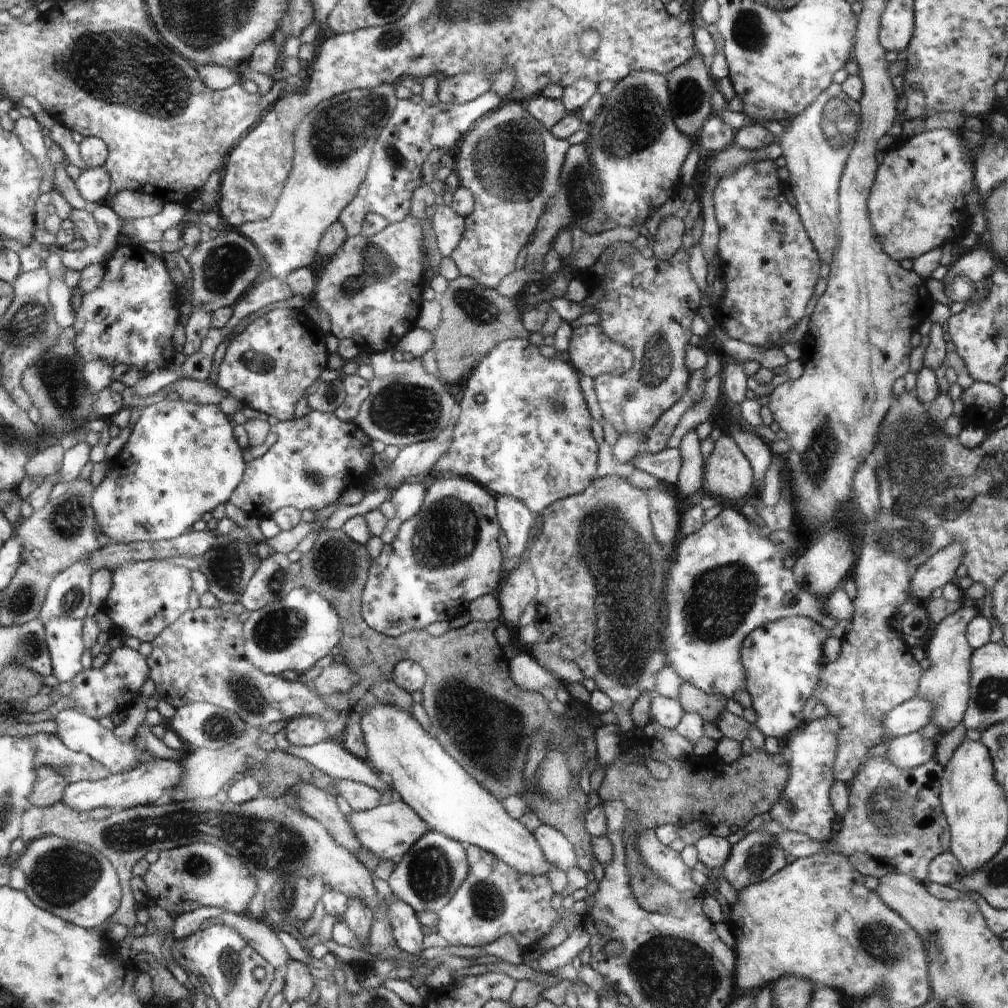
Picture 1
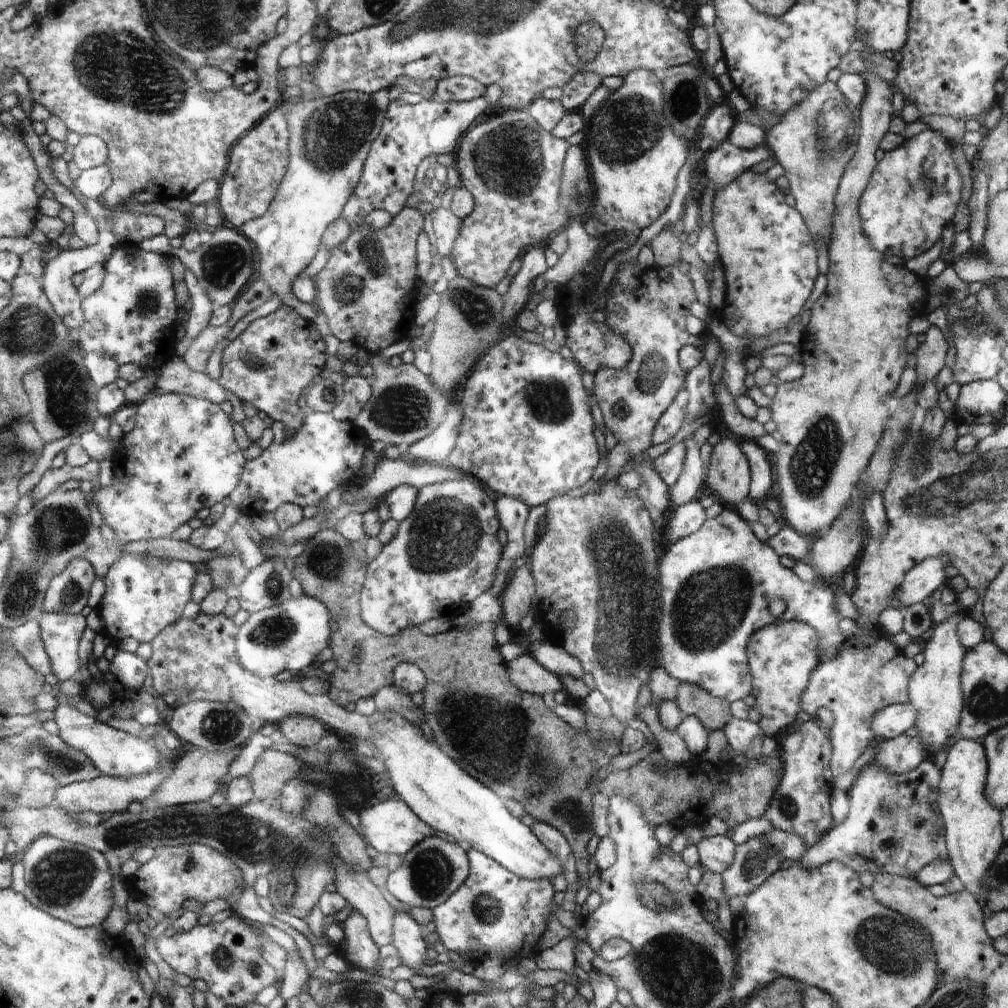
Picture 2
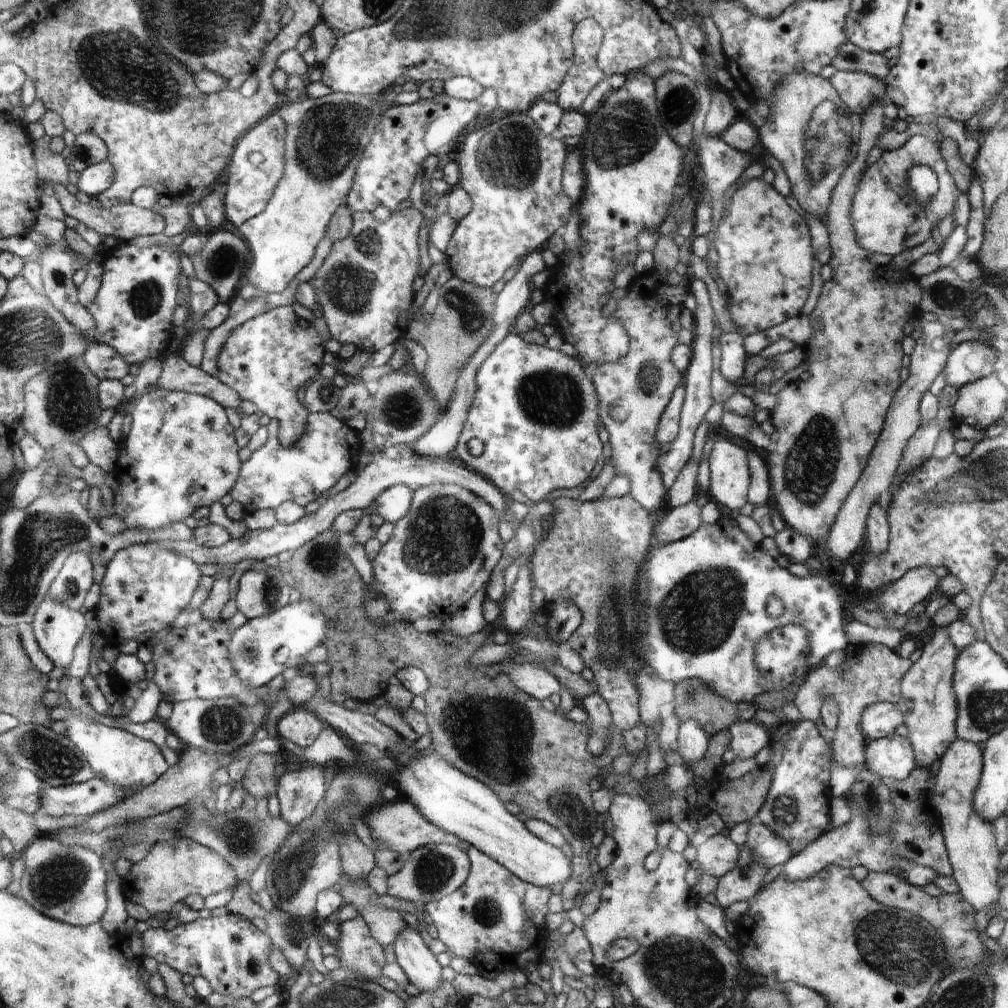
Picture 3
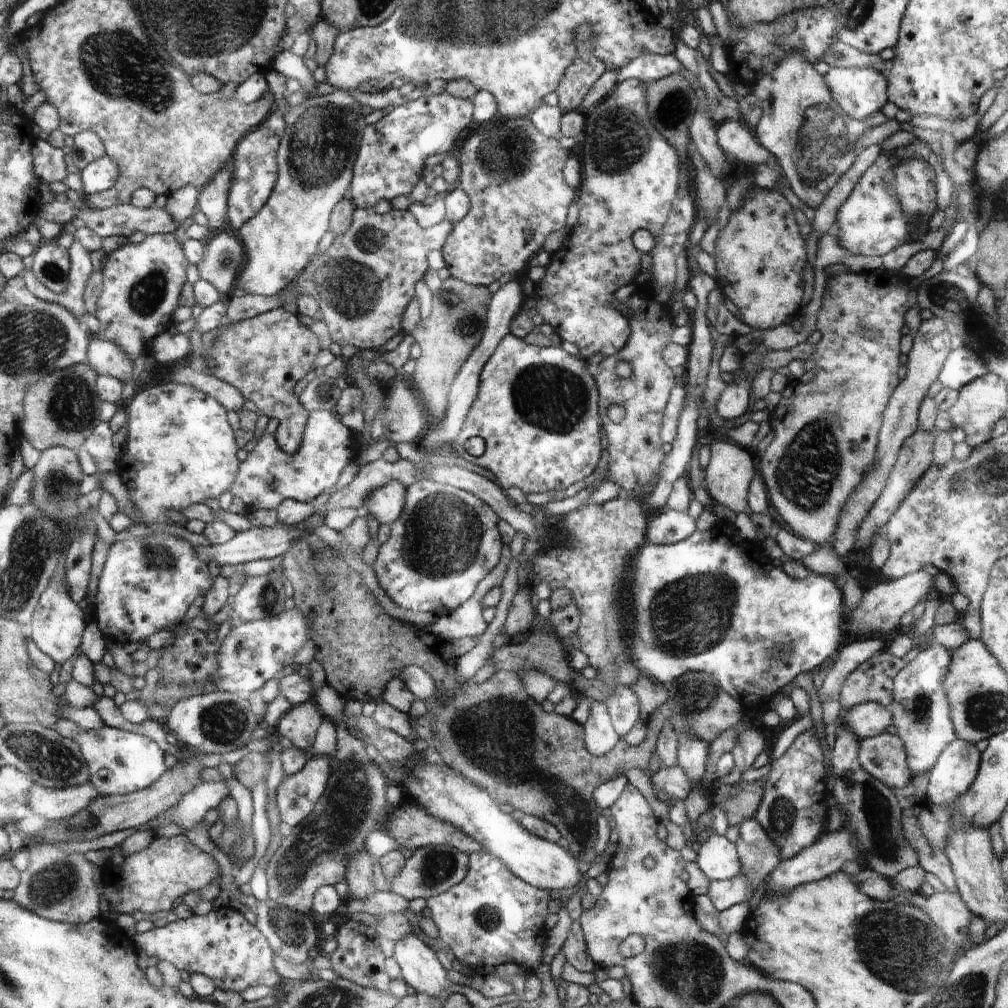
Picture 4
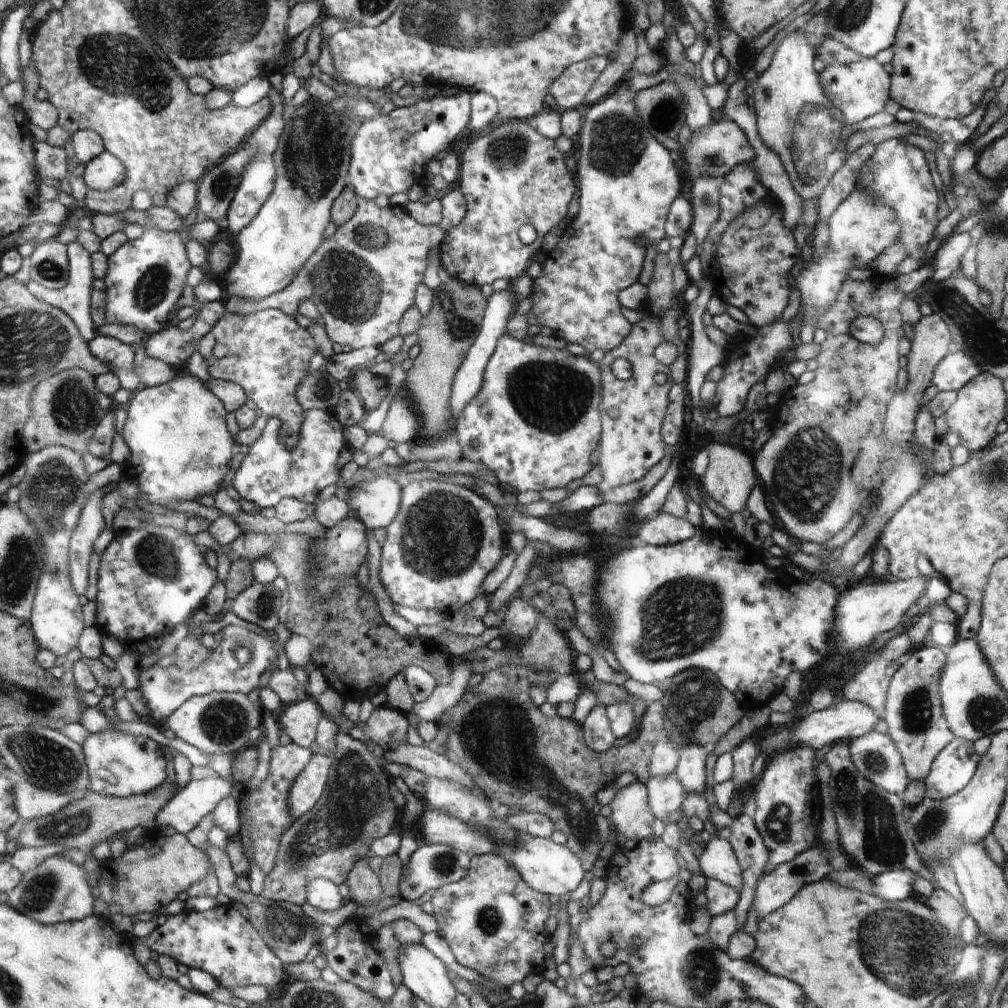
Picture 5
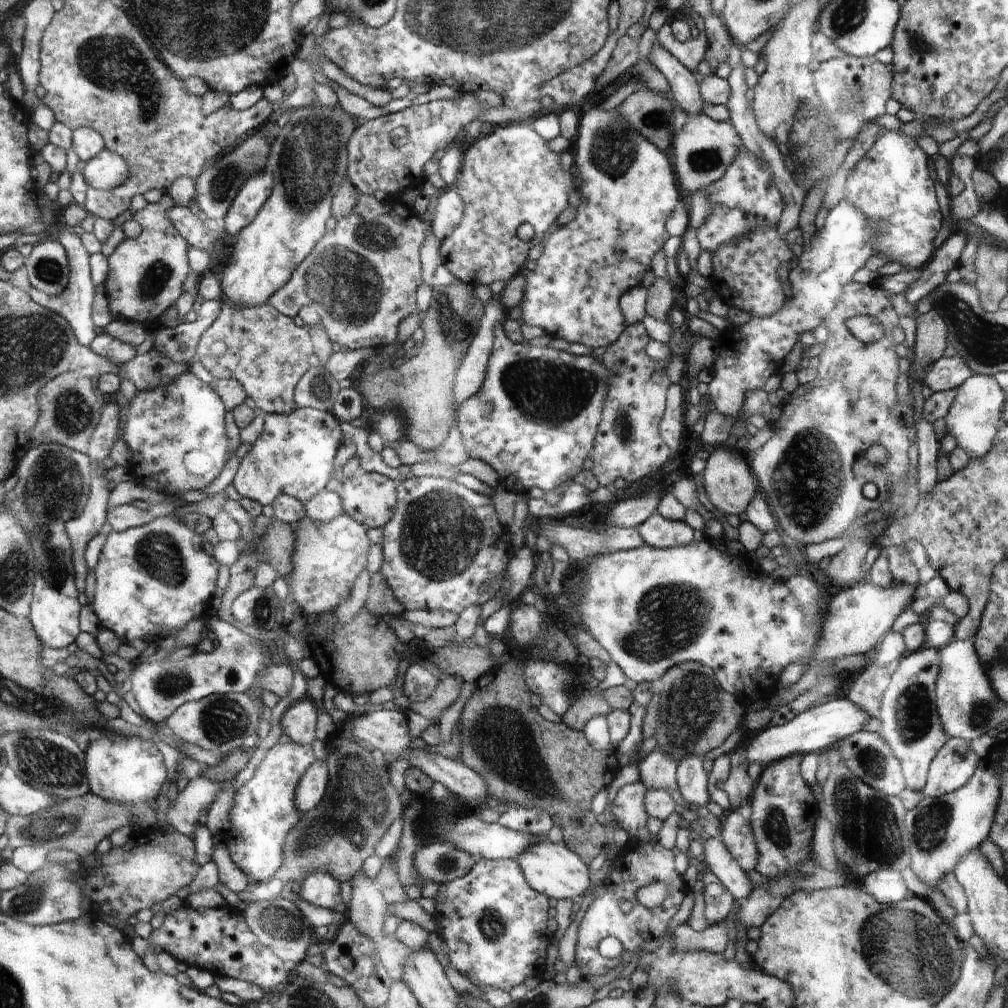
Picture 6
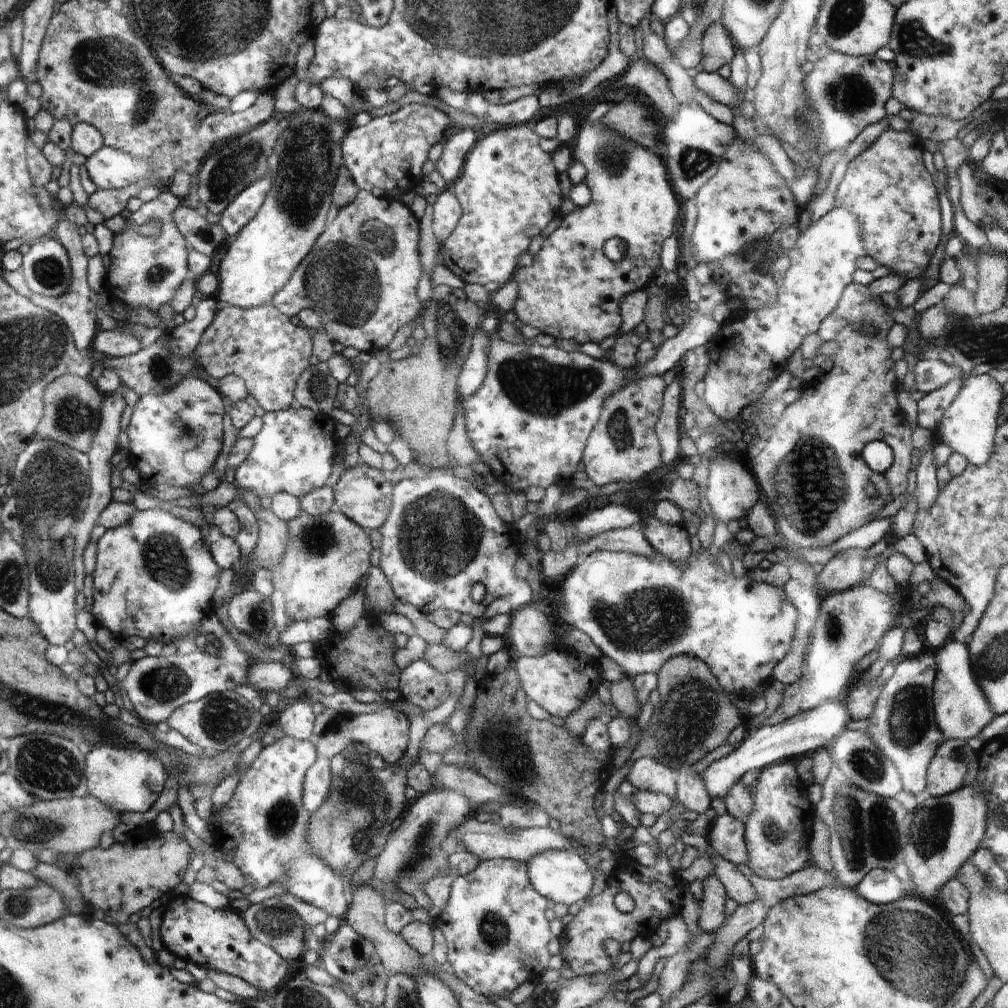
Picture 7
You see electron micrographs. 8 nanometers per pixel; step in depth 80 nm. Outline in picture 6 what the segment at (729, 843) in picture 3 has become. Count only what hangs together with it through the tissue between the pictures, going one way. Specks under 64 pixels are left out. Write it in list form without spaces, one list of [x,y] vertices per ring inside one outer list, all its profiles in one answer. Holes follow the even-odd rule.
[[[720,838],[704,840],[703,864],[730,891],[736,900],[745,899],[754,888],[751,878],[739,867]]]

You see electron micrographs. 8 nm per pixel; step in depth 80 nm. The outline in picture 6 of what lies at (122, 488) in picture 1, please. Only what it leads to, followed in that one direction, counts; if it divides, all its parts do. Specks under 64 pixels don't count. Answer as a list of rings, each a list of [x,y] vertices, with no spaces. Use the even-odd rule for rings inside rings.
[[[186,371],[174,382],[140,391],[129,406],[120,436],[132,450],[129,469],[148,476],[146,486],[168,499],[180,490],[208,486],[224,468],[230,448],[226,438],[223,399],[209,384]]]

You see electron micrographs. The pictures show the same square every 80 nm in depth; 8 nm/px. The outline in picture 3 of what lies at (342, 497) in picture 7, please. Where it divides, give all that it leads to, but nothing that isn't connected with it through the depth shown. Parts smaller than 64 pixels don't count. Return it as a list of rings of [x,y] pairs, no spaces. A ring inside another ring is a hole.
[[[394,485],[381,492],[369,511],[380,514],[386,522],[395,524],[411,510],[414,491],[409,486]]]

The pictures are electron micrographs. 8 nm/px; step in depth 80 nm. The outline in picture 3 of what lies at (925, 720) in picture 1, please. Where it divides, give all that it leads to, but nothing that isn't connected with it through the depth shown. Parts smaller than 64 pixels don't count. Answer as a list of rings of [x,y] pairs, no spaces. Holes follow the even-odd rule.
[[[881,702],[864,709],[862,727],[868,738],[881,739],[893,735],[903,720],[904,713],[897,704]]]

